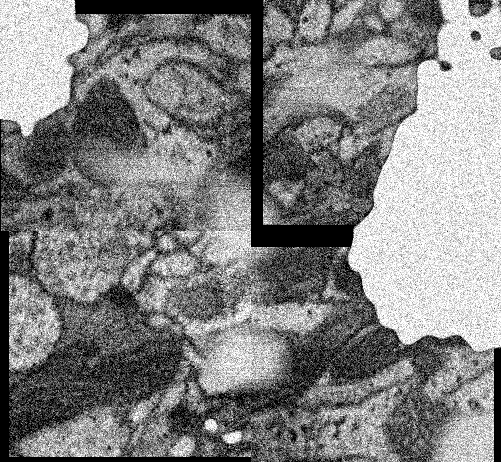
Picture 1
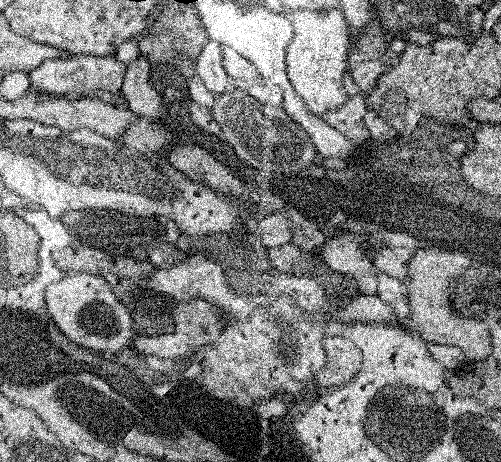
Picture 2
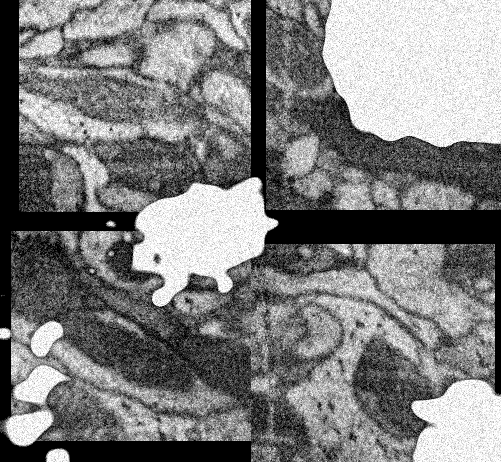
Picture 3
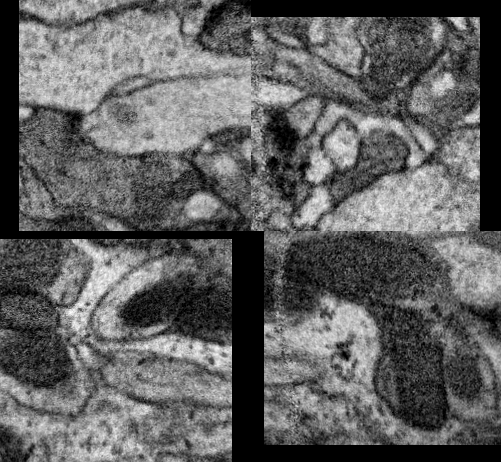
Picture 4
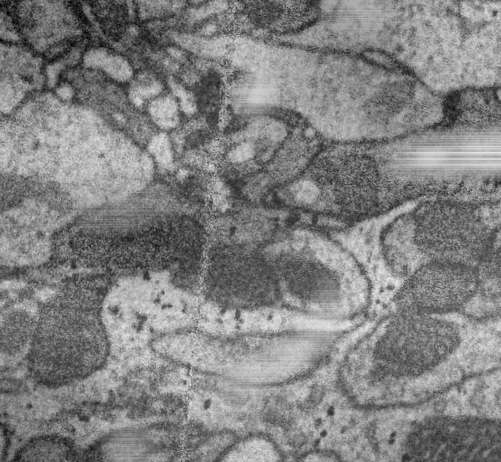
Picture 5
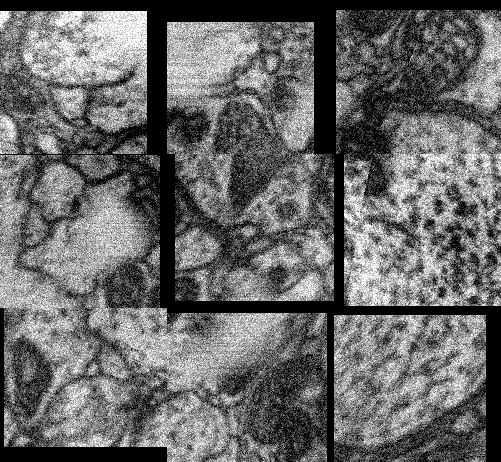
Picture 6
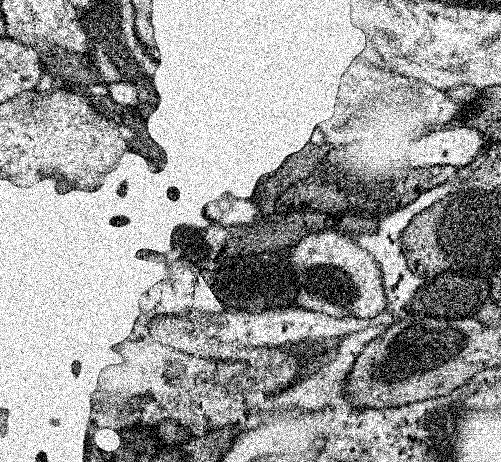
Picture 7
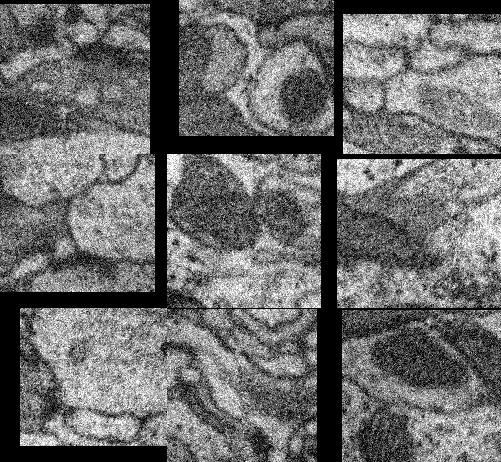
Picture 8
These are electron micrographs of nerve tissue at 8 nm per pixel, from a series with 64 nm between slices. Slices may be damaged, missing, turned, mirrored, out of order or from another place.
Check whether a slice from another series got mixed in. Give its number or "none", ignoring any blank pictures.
6

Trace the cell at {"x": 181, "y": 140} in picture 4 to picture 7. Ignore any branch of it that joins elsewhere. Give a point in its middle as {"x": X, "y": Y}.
{"x": 353, "y": 102}

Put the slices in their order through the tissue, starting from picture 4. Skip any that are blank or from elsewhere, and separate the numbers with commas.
4, 5, 7, 8, 1, 3, 2

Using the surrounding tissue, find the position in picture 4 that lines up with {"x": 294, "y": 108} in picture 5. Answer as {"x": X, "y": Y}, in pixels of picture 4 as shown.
{"x": 224, "y": 127}

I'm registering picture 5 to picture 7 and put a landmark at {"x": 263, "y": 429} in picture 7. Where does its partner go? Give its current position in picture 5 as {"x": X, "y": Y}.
{"x": 250, "y": 445}

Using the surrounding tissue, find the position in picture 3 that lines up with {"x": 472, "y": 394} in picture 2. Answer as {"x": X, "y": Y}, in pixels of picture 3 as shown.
{"x": 460, "y": 373}

